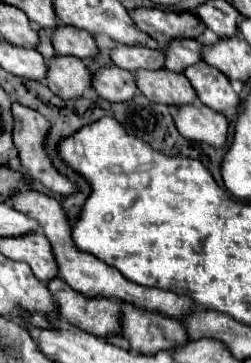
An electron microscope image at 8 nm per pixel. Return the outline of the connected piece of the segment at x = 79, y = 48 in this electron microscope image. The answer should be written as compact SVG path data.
M58 25L52 35L52 45L58 55L72 55L78 59L96 59L98 45L90 33L70 25Z

